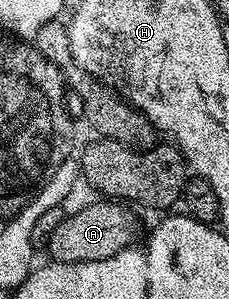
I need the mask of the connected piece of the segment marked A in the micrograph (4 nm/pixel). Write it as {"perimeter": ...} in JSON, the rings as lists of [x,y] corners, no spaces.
{"perimeter":[[[118,201],[90,203],[79,211],[70,211],[53,230],[48,244],[49,258],[56,263],[87,263],[112,257],[127,250],[138,235],[138,219],[129,206]]]}

